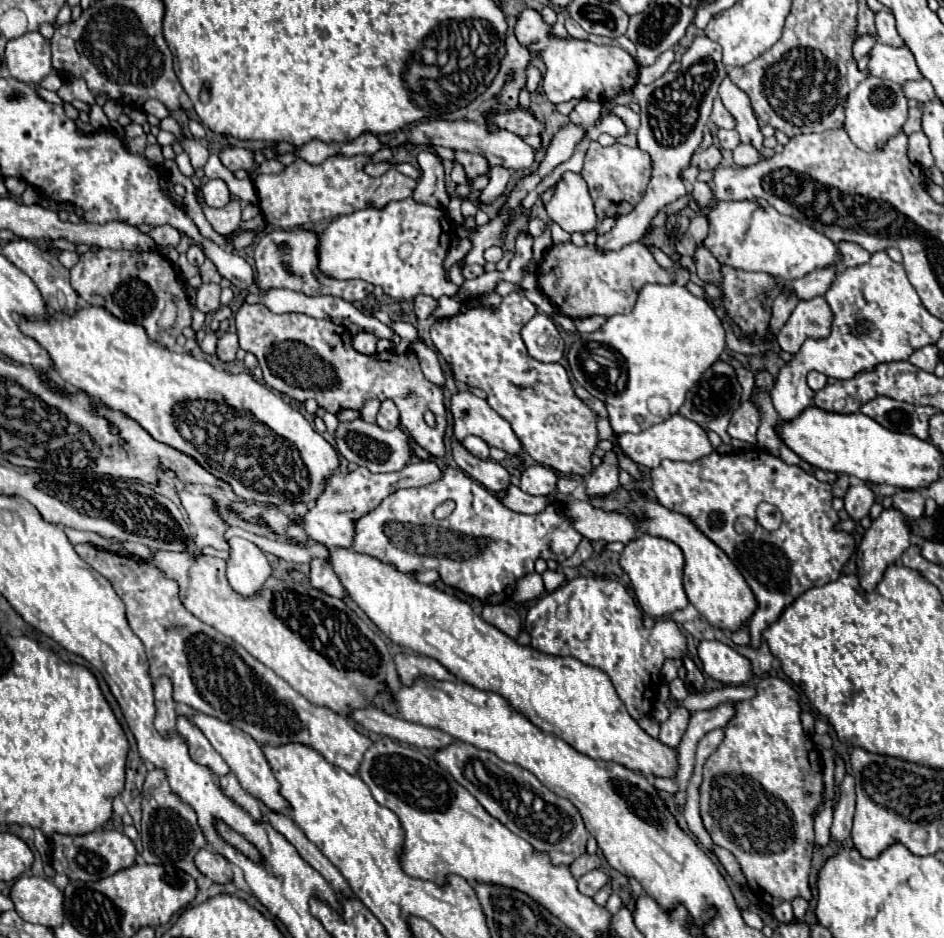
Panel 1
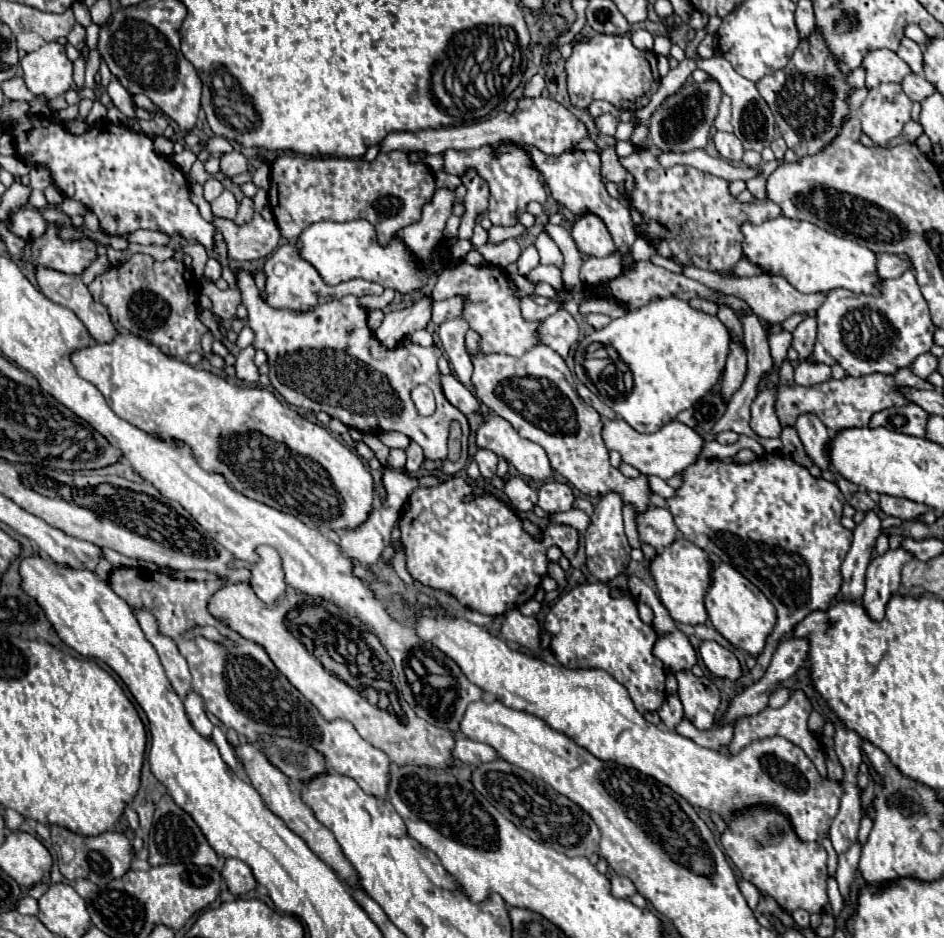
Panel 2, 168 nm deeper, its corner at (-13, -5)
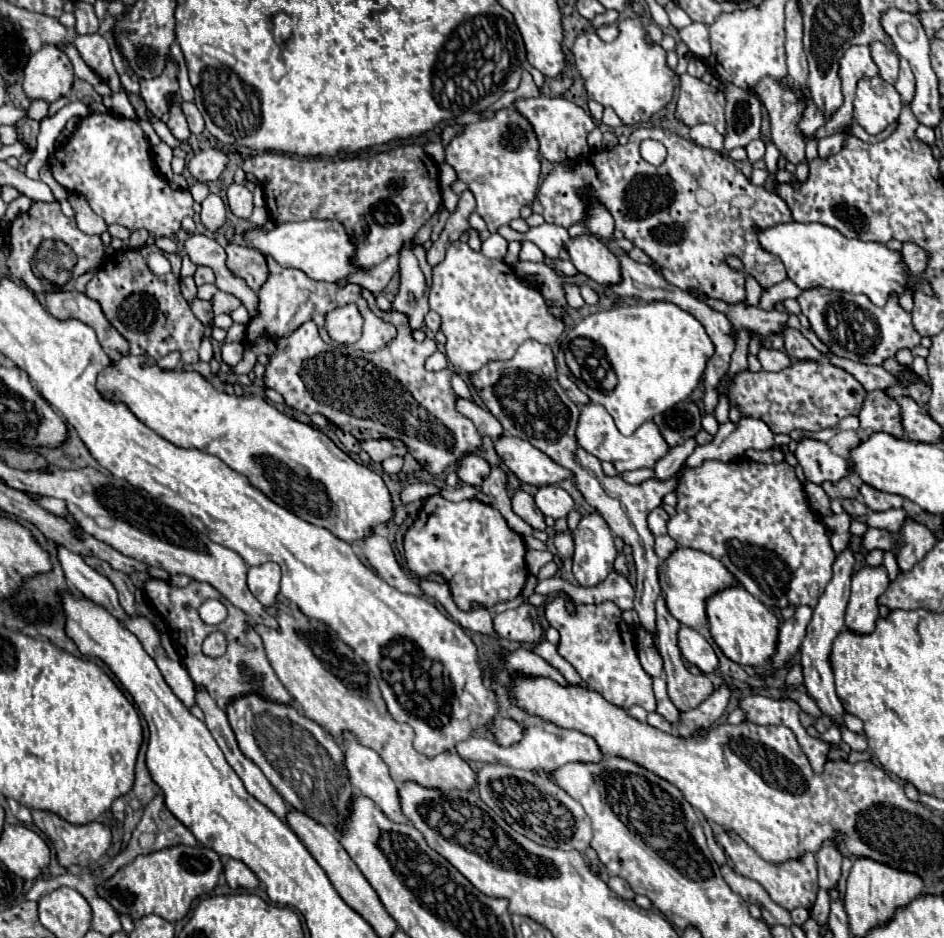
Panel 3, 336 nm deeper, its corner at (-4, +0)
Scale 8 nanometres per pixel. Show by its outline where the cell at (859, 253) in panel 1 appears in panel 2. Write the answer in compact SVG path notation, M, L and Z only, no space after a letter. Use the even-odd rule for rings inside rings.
M880 253L876 255L878 263L876 263L876 273L880 279L890 279L890 277L900 277L906 269L910 269L910 263L900 259L898 255L888 255L888 253Z

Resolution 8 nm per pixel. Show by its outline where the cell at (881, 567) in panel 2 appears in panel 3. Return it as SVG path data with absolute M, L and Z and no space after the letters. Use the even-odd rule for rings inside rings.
M865 566L853 576L851 596L845 610L845 628L855 634L871 634L879 618L877 596L885 592L889 578L883 566Z

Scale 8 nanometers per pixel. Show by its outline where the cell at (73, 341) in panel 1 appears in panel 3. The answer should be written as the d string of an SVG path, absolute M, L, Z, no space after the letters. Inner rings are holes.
M133 354L123 356L119 362L113 362L113 368L109 368L109 372L101 376L101 380L97 380L97 386L101 388L103 396L117 396L117 400L125 400L125 404L129 404L129 410L143 424L153 428L161 438L177 446L197 448L201 452L219 456L231 470L247 476L249 482L265 492L273 502L281 504L305 522L327 528L337 538L349 544L367 538L375 526L385 524L393 518L391 494L381 476L371 472L363 464L357 464L349 454L339 450L333 440L327 438L321 430L281 414L275 406L267 404L259 396L229 396L225 392L217 392L197 372L163 372L157 364L141 368L141 360L145 358Z

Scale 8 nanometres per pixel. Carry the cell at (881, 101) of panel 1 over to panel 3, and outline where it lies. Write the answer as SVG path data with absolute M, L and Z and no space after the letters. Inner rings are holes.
M861 78L853 100L853 118L869 132L879 134L893 124L903 108L901 96L893 84L875 78Z

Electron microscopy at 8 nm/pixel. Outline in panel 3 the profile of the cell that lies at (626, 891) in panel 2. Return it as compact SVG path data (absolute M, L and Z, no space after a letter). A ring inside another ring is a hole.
M611 878L611 880L609 880L609 888L611 888L617 896L621 896L621 898L625 898L625 900L633 900L633 898L635 898L635 892L631 890L631 886L629 886L623 878Z

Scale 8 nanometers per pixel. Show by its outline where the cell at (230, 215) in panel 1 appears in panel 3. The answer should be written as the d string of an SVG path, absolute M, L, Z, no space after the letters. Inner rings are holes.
M231 184L227 188L229 208L237 218L249 218L253 212L253 194L247 190L245 184Z

